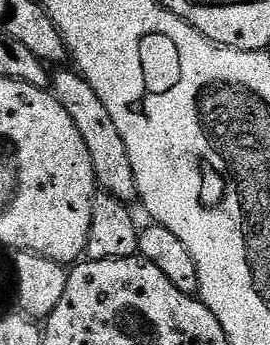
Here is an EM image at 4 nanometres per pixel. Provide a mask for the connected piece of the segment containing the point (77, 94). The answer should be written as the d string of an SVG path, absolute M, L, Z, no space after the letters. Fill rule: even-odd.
M65 69L52 72L51 94L59 101L59 105L63 105L63 109L67 109L71 121L75 121L75 129L79 129L83 141L87 144L87 153L91 153L91 165L95 169L98 188L106 195L114 195L123 204L132 204L137 199L135 173L131 169L131 157L127 157L127 145L123 145L119 128L115 126L115 121L111 121L111 113L107 113L99 93L91 89L80 71L61 70Z

